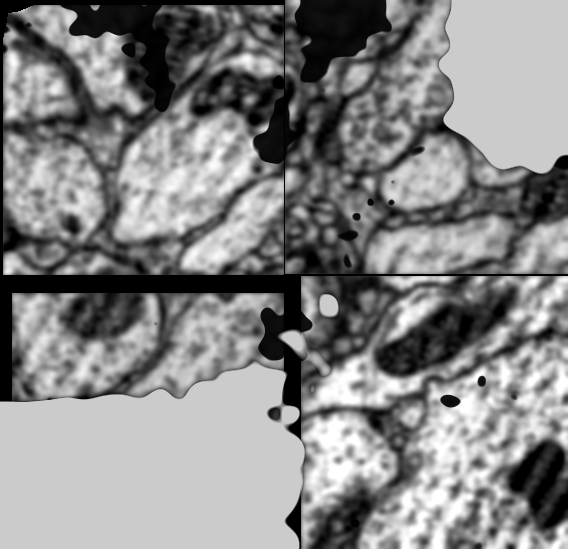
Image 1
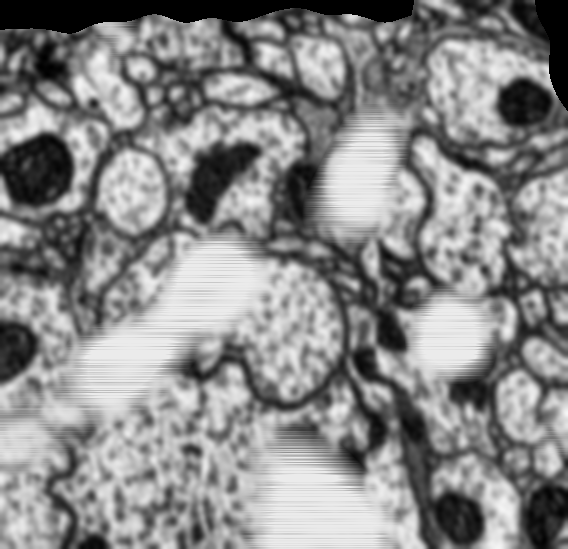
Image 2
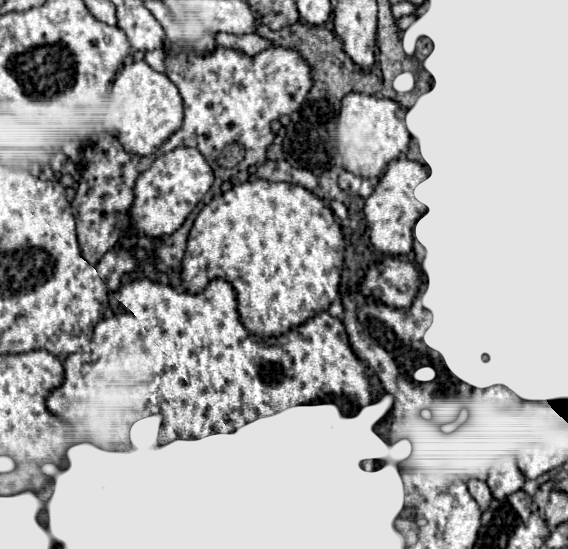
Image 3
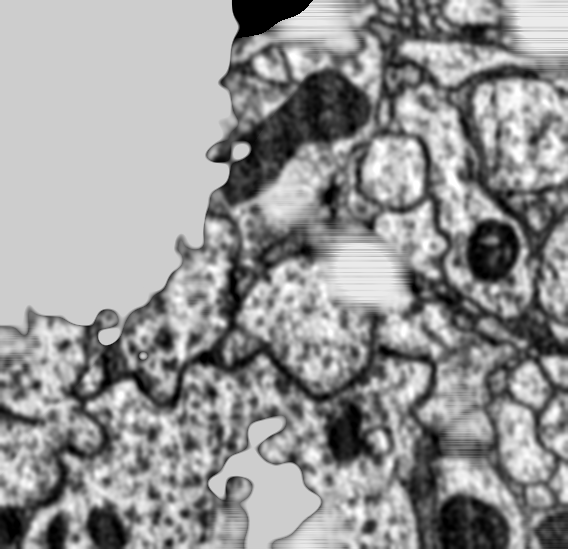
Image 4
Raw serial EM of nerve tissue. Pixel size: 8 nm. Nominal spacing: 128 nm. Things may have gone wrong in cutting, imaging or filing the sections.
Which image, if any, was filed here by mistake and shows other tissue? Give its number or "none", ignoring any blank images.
1

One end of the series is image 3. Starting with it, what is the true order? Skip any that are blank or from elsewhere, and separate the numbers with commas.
3, 2, 4

